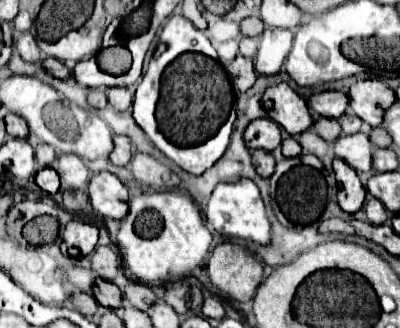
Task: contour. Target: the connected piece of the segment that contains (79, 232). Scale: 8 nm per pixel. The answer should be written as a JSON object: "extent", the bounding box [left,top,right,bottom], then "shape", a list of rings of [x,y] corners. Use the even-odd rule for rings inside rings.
{"extent":[61,220,99,256],"shape":[[[71,220],[65,226],[65,232],[63,232],[61,252],[67,254],[69,248],[79,248],[81,256],[87,256],[95,248],[97,238],[99,238],[99,228],[97,226],[91,226],[91,224],[81,222],[81,220]]]}

